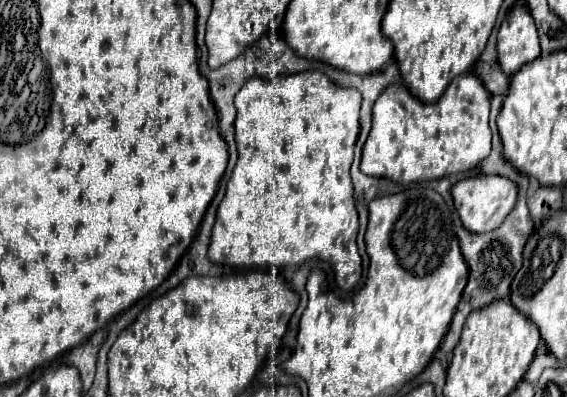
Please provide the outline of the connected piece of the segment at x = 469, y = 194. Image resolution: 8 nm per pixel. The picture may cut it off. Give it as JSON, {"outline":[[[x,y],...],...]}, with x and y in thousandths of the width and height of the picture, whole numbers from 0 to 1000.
{"outline":[[[840,441],[829,451],[815,451],[797,471],[801,521],[811,542],[818,577],[829,587],[861,587],[885,567],[892,542],[907,526],[910,491],[914,471],[907,466],[907,456],[896,456],[892,446],[882,441]]]}

